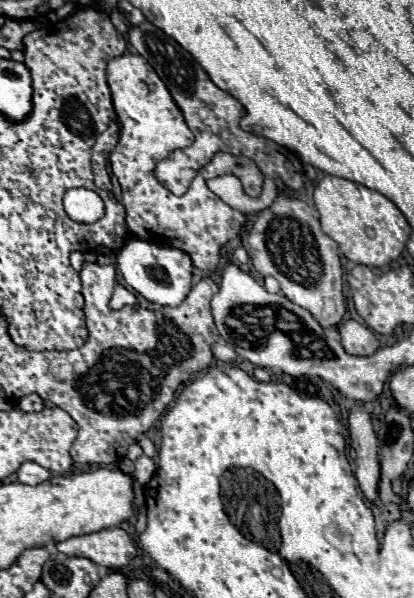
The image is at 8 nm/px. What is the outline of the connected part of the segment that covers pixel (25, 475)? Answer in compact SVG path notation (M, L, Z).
M24 462L18 468L16 476L18 476L18 482L28 484L28 486L36 486L36 484L46 482L50 478L50 472L46 468L42 468L40 464L36 464L36 462Z

